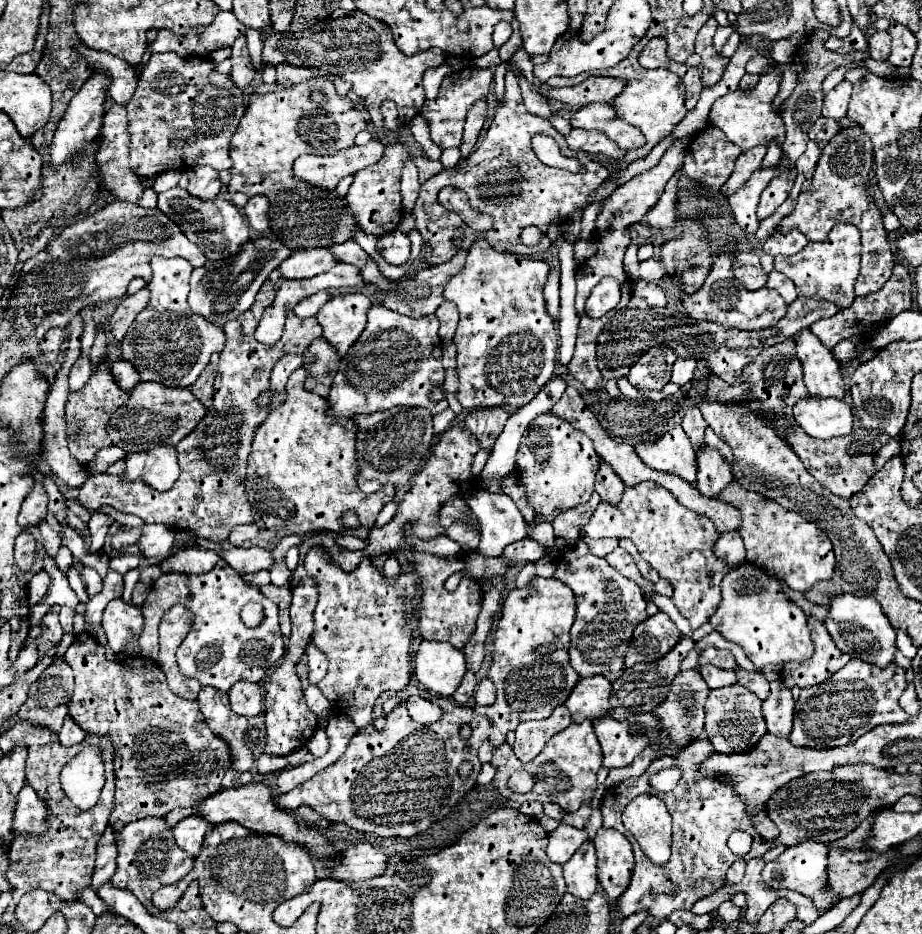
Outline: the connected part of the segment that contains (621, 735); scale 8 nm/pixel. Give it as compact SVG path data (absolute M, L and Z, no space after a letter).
M634 714L630 720L600 718L594 722L594 732L602 746L604 766L628 766L652 740L656 740L656 716Z

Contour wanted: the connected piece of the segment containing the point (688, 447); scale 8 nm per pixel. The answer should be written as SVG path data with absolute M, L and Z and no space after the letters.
M676 426L674 430L666 432L656 442L636 446L636 454L646 466L660 472L676 474L682 480L696 484L696 472L698 472L696 452L682 426Z

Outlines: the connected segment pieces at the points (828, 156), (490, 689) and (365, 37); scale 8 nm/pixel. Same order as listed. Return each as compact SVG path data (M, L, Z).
M858 124L844 126L824 148L818 158L812 184L798 196L796 208L786 216L778 230L788 232L800 228L810 242L824 241L834 224L854 224L862 234L862 268L856 280L856 296L868 296L880 290L892 274L894 254L888 242L888 232L882 224L882 212L870 190L872 172L872 142Z
M484 678L478 684L474 698L476 698L476 704L480 704L480 706L490 706L490 704L496 702L496 688L494 688L494 684L492 684L490 678Z
M334 10L334 16L326 16L324 28L318 30L302 30L302 32L282 32L276 34L268 30L266 48L264 48L266 64L304 64L314 66L334 76L352 82L352 90L366 98L368 108L380 108L384 100L392 100L398 106L400 122L412 120L424 100L422 76L428 68L438 68L444 64L444 52L432 48L428 52L420 52L416 56L404 56L394 44L392 32L384 22L378 22L364 12L358 10Z

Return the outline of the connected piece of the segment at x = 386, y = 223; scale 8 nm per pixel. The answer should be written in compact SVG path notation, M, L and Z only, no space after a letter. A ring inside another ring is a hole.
M394 144L394 146L386 146L386 152L382 156L382 160L378 160L376 164L356 172L354 176L354 184L348 190L348 204L350 210L356 214L360 228L366 234L374 234L374 236L382 236L386 232L394 232L400 224L402 218L402 196L400 196L400 178L402 178L402 166L408 160L408 152L402 144Z

